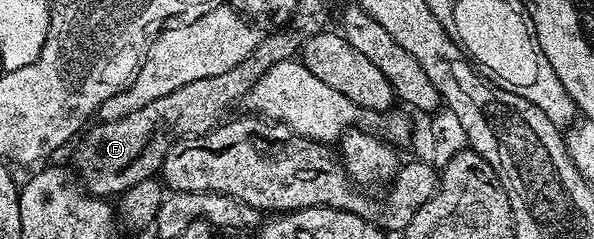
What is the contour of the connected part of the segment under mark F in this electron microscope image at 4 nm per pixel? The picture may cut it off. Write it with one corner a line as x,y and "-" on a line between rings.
288,25
285,30
264,35
254,48
254,54
224,74
186,83
123,119
100,121
97,126
88,127
75,150
75,162
81,168
79,176
87,191
109,198
129,190
137,182
152,179
162,169
164,156
176,140
203,135
218,127
228,108
246,97
265,70
300,53
305,39
302,29

